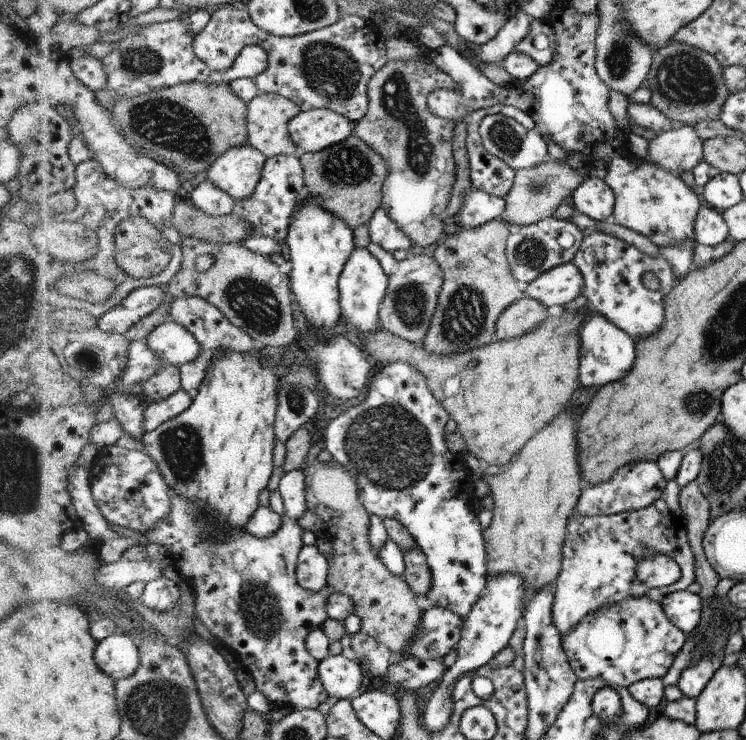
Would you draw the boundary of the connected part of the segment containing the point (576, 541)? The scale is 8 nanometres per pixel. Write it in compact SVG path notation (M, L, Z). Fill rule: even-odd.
M668 481L665 490L651 506L614 515L572 515L563 544L562 571L553 582L556 585L554 624L560 636L574 631L588 615L599 609L632 598L648 598L656 603L669 594L686 591L695 582L694 550L687 538L686 518L679 505L680 486ZM661 553L670 556L681 569L681 578L666 587L648 589L635 576L638 559Z

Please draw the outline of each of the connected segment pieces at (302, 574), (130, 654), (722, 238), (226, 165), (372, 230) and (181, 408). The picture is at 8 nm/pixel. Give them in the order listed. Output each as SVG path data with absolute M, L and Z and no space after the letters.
M318 545L304 546L300 550L296 578L301 588L320 593L327 586L327 560L328 558L319 552Z
M119 632L104 640L96 648L96 661L103 672L112 676L116 682L132 677L139 669L142 663L141 648L136 637Z
M707 204L700 208L694 227L693 240L696 244L716 247L730 239L728 226L721 214Z
M252 146L237 147L217 160L208 178L238 202L246 201L256 195L268 160Z
M381 207L366 226L371 243L380 246L383 250L387 252L399 249L414 251L411 241L396 227L392 220L389 220L387 212Z
M180 388L174 396L164 401L150 402L145 410L145 426L147 432L156 431L170 420L187 412L195 404L195 396Z

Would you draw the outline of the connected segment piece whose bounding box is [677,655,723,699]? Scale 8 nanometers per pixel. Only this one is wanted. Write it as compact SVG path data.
M709 655L699 661L698 665L694 667L690 665L682 670L677 684L682 695L691 699L698 698L719 670L722 657L720 655Z

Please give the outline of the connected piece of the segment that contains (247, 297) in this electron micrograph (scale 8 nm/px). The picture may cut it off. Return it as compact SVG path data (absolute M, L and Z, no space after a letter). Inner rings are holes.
M186 236L186 240L183 242L184 246L184 255L185 260L183 263L182 271L176 276L170 286L168 286L168 291L174 298L183 298L183 297L201 297L205 300L208 300L213 306L216 306L236 327L242 328L245 332L248 332L249 336L252 336L254 340L257 341L258 345L262 347L271 346L274 348L284 348L284 347L294 347L295 346L295 338L297 336L297 330L294 327L294 298L291 296L291 288L289 276L270 258L270 256L262 256L262 254L256 254L256 252L252 252L248 246L243 246L242 244L230 244L230 245L214 245L211 244L210 241L204 241L198 239L197 237L188 237ZM210 254L214 257L215 263L213 267L207 272L202 272L202 270L198 270L198 264L196 264L196 260L198 260L199 255Z

